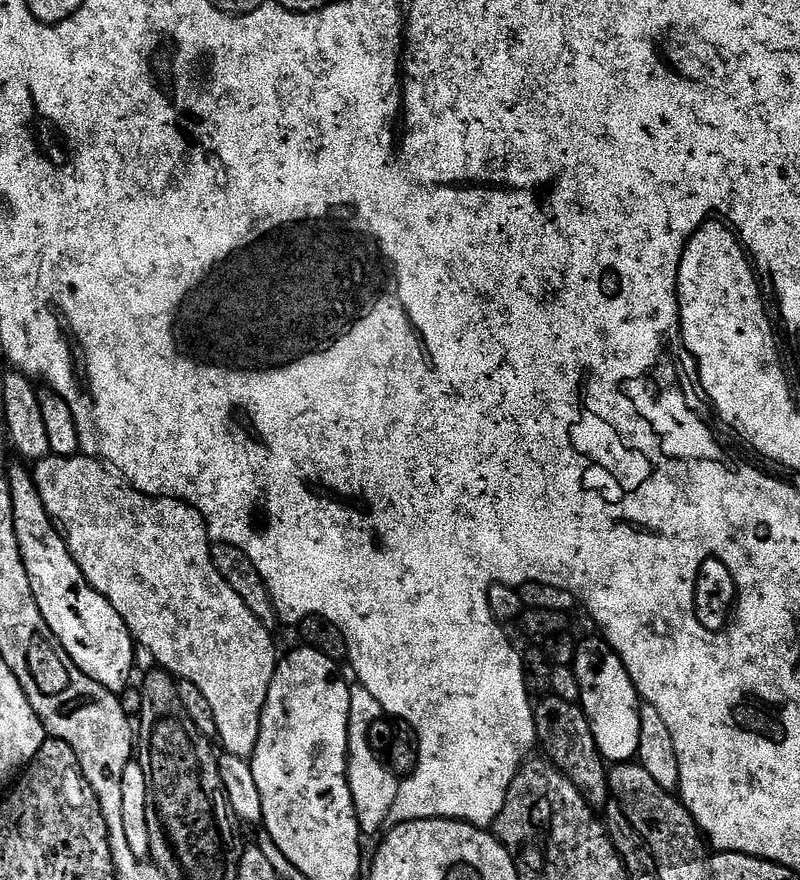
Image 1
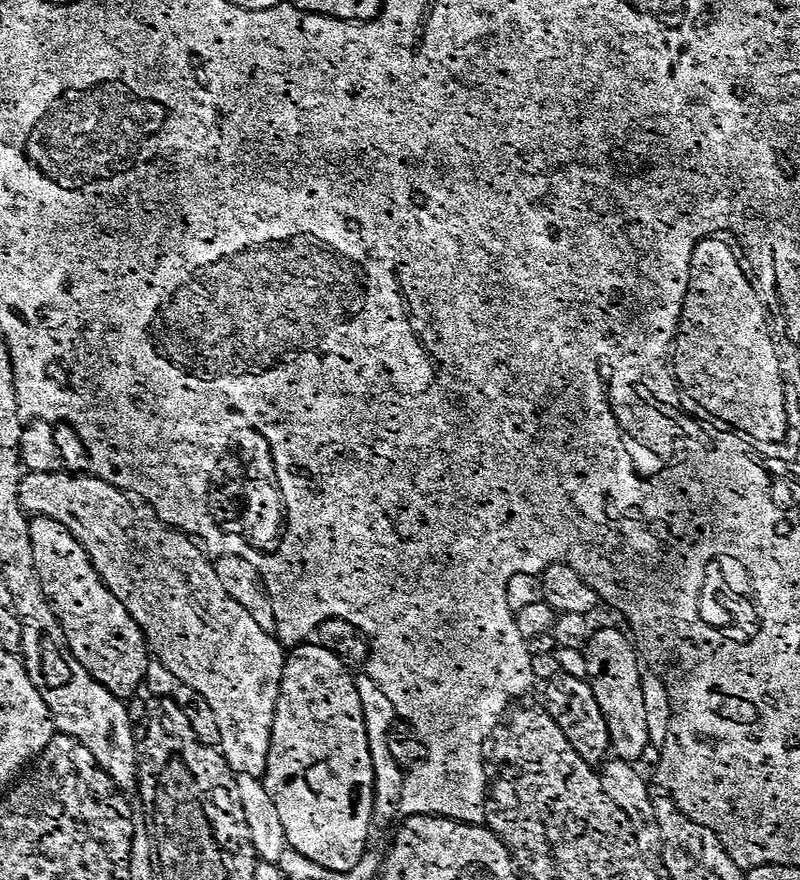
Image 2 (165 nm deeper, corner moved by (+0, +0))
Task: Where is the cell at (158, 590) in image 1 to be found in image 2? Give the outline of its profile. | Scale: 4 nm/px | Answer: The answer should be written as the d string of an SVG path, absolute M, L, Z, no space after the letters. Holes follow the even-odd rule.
M67 470L55 472L54 474L28 472L18 486L18 494L20 495L20 501L25 512L32 516L54 518L54 522L62 522L62 526L66 526L66 530L70 530L70 534L74 534L74 538L78 538L78 542L86 550L86 554L90 558L94 570L98 570L102 582L111 590L114 598L118 598L118 602L122 602L122 606L126 606L130 618L134 618L134 622L138 622L138 626L142 630L145 640L148 642L151 655L165 664L167 670L170 670L174 674L177 682L185 684L188 687L193 687L194 690L202 694L203 698L206 698L207 702L210 702L211 709L214 710L215 717L218 720L218 727L221 731L219 749L223 752L225 758L228 759L228 765L232 767L233 772L237 776L263 778L266 774L268 755L270 754L270 746L272 745L274 714L278 710L278 698L280 697L280 687L282 686L286 648L285 645L276 639L273 633L262 630L262 626L258 626L258 622L254 622L254 617L244 607L238 606L238 602L234 602L234 598L230 598L230 594L226 594L226 589L222 587L222 582L216 573L215 563L209 559L203 547L193 537L184 535L184 533L176 528L169 528L160 519L160 515L153 510L151 504L123 492L120 488L114 487L110 482L100 479L95 474L73 474Z

